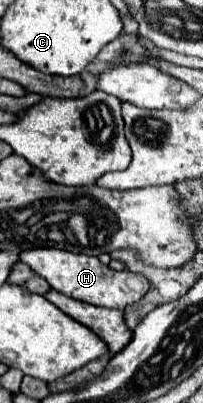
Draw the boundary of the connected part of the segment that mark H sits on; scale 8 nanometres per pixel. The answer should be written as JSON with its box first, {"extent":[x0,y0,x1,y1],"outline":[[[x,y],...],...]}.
{"extent":[20,248,148,310],"outline":[[[36,248],[36,250],[22,252],[20,260],[28,264],[36,274],[46,278],[46,282],[60,294],[92,306],[124,310],[126,306],[138,302],[148,290],[148,280],[144,276],[134,274],[130,270],[116,272],[112,268],[106,268],[98,258],[86,256],[86,254],[72,254],[58,248]]]}

